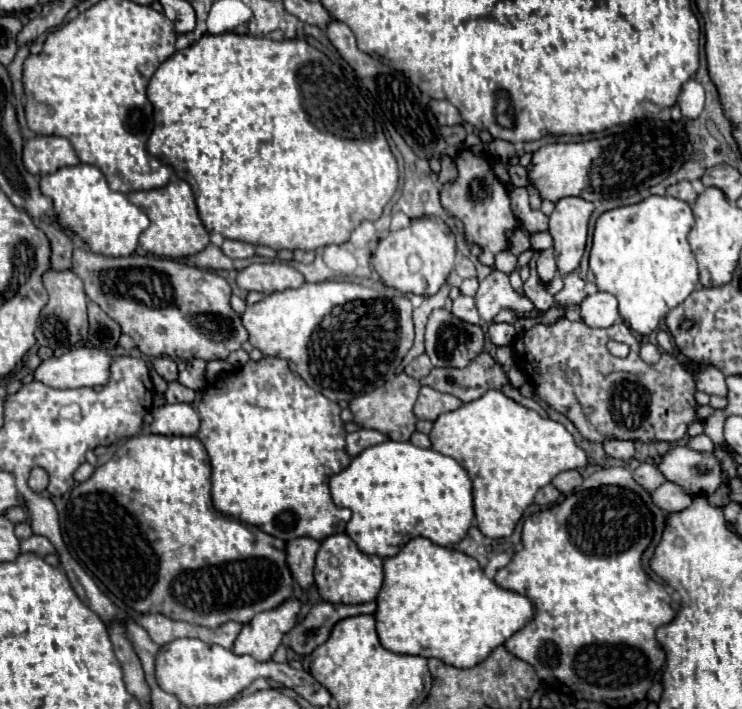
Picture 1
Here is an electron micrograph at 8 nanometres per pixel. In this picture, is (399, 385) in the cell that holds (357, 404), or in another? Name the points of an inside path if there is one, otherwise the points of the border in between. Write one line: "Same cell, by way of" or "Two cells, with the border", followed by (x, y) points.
Same cell, by way of (379, 397)

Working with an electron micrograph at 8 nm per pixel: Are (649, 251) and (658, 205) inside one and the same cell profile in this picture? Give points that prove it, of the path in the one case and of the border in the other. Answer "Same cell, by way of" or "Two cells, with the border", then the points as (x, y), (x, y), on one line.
Same cell, by way of (658, 236), (653, 209)

